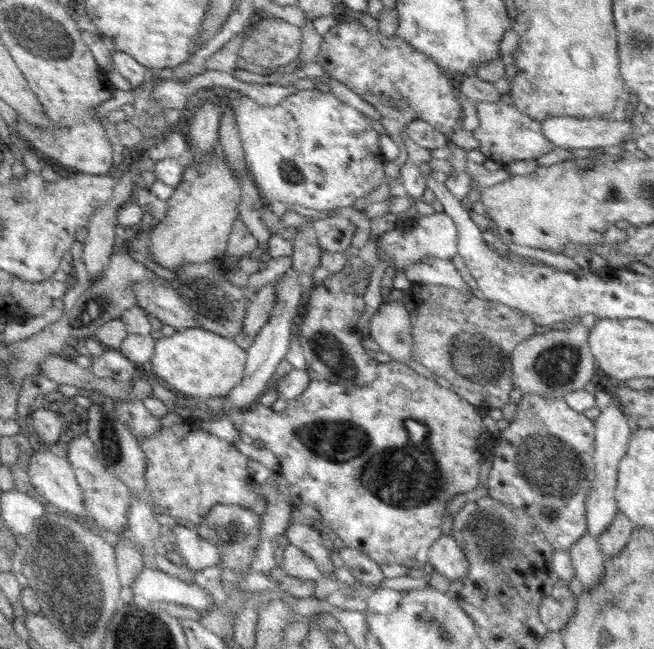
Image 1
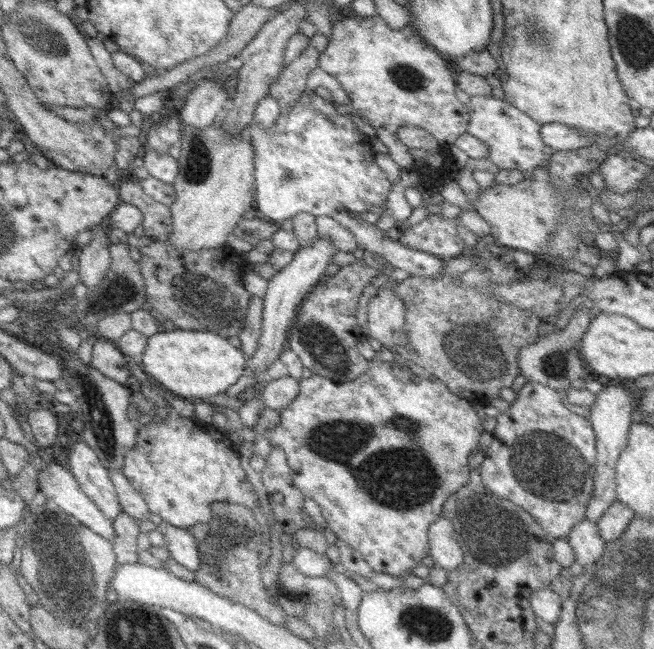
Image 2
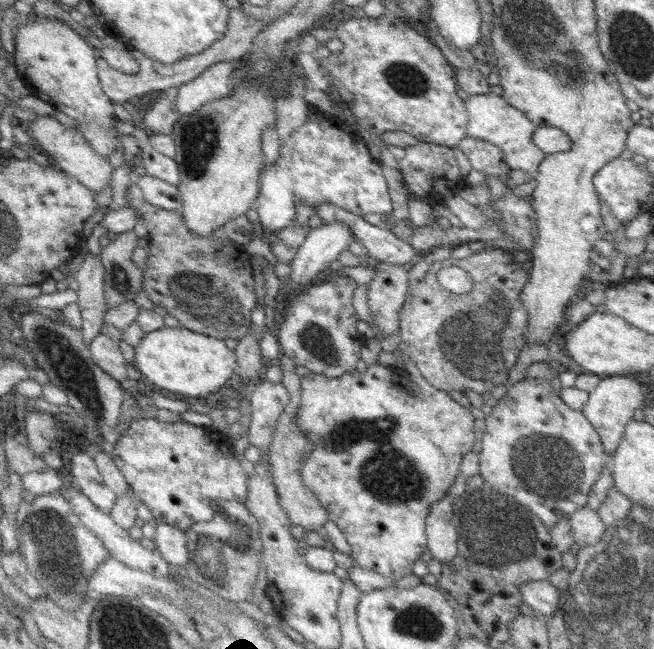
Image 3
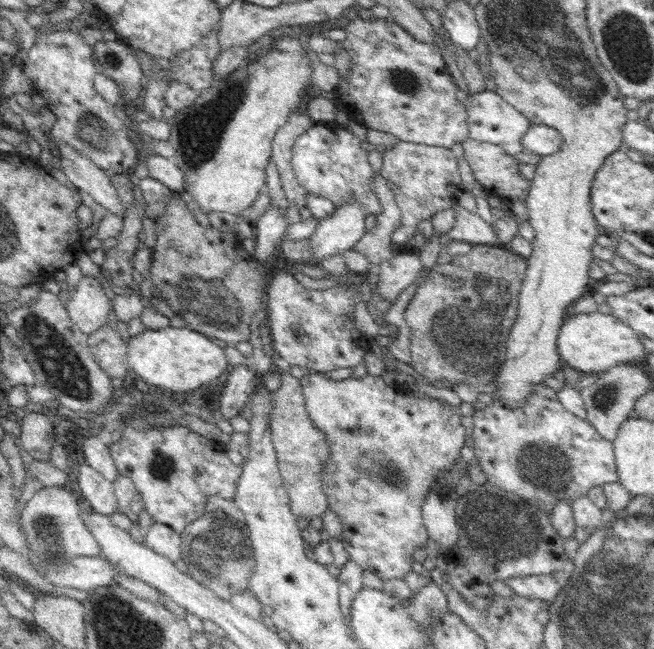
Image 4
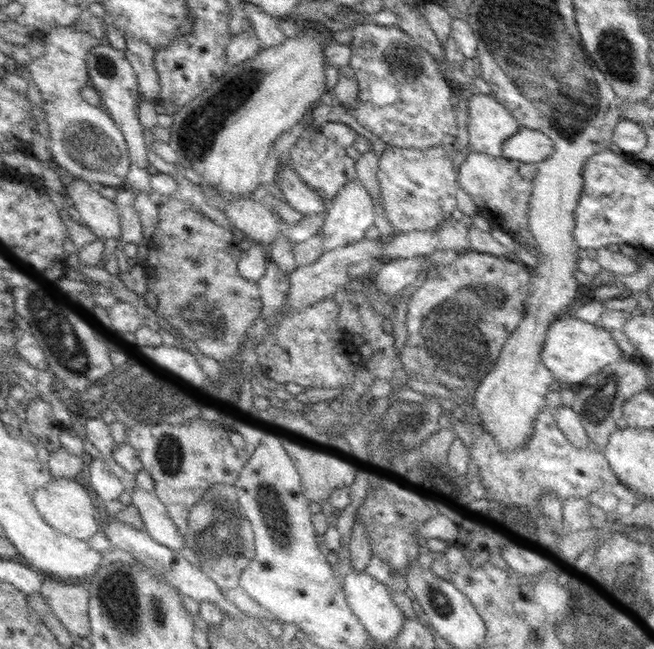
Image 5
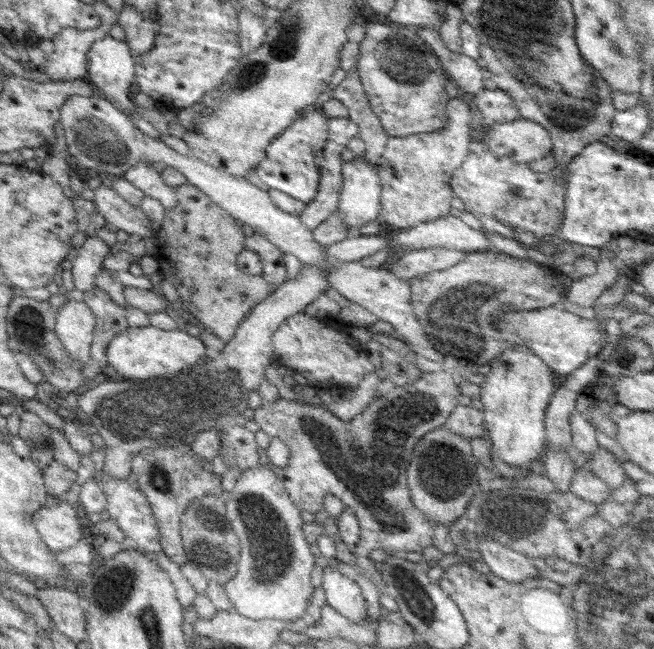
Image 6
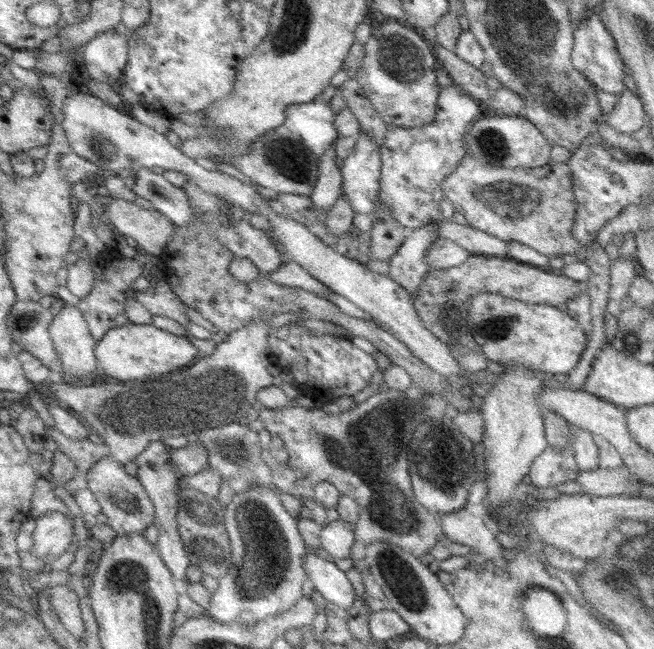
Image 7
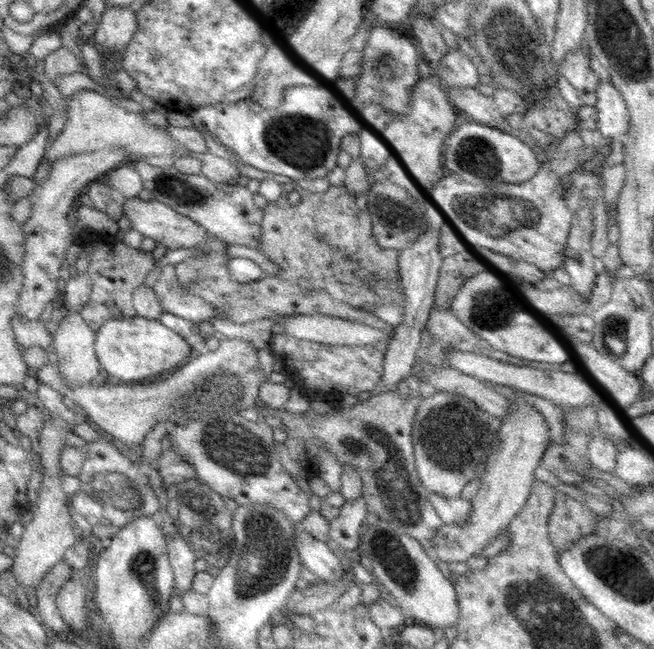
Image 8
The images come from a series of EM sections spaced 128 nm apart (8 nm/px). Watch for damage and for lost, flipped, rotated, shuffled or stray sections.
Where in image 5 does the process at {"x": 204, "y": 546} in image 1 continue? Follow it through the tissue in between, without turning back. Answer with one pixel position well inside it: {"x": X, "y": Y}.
{"x": 156, "y": 521}

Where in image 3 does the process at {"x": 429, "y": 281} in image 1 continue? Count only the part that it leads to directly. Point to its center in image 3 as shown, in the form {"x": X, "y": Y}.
{"x": 381, "y": 245}

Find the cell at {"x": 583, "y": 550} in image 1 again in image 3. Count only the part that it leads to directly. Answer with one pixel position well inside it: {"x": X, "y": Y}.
{"x": 586, "y": 527}

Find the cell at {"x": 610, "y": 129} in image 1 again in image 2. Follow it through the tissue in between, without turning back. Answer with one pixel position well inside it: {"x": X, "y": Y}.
{"x": 559, "y": 138}

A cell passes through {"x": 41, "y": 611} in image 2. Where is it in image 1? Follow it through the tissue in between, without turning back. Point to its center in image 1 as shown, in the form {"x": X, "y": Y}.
{"x": 41, "y": 630}

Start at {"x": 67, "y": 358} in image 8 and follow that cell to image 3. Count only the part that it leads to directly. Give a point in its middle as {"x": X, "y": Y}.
{"x": 89, "y": 296}

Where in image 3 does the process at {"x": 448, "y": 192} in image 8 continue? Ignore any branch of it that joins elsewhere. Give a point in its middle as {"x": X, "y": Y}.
{"x": 484, "y": 158}

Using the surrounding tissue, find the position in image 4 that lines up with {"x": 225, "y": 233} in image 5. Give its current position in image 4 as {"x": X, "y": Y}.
{"x": 230, "y": 225}

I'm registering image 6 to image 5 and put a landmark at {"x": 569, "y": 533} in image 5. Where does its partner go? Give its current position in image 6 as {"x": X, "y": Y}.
{"x": 578, "y": 519}

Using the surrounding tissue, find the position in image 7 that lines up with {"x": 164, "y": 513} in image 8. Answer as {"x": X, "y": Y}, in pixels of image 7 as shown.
{"x": 160, "y": 517}

